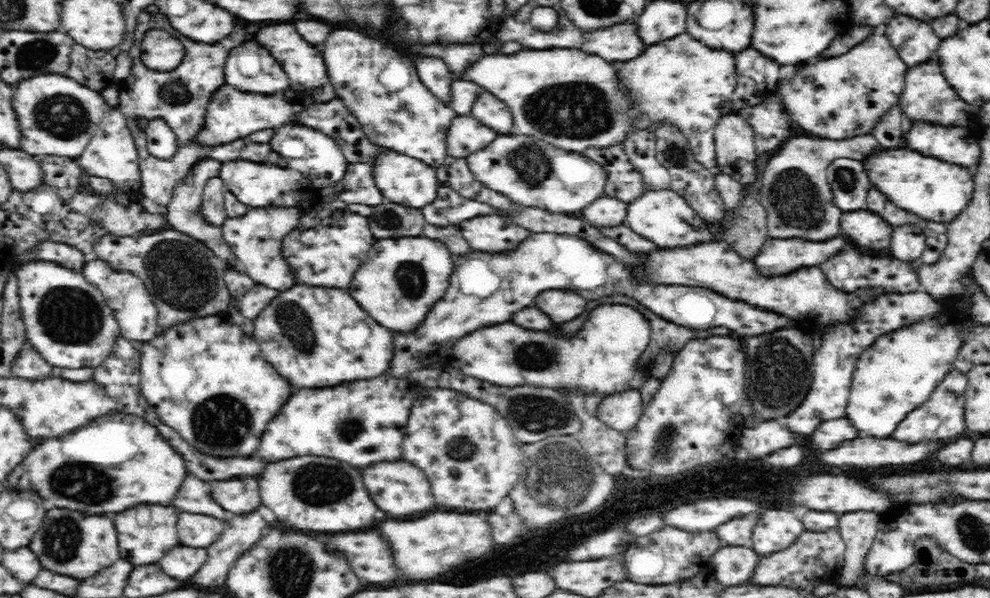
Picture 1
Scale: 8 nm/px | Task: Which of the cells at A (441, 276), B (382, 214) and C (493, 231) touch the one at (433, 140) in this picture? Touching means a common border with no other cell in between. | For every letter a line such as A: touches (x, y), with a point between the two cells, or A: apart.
A: apart
B: apart
C: apart

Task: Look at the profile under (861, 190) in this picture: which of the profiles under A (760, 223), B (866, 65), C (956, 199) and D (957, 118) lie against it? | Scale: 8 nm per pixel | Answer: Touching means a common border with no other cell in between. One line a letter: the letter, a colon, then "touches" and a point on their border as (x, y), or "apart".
A: touches (828, 181)
B: apart
C: touches (867, 172)
D: apart

